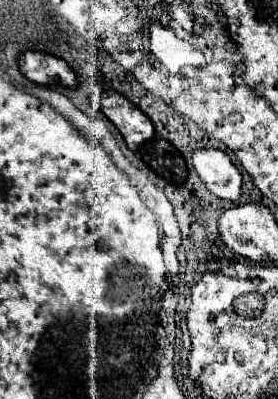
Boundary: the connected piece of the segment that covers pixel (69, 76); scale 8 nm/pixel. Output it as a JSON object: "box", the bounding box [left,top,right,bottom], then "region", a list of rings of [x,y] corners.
{"box":[19,52,79,88],"region":[[[27,52],[19,60],[19,66],[21,66],[21,72],[35,84],[43,84],[43,86],[61,84],[69,88],[75,88],[79,84],[71,66],[65,60],[59,60],[49,54]]]}

